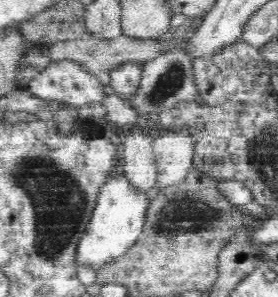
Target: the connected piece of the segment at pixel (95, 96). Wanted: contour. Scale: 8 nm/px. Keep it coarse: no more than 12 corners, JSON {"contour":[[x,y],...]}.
{"contour":[[77,62],[47,65],[23,87],[79,108],[101,102],[95,74]]}

